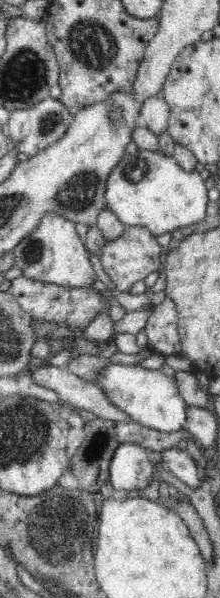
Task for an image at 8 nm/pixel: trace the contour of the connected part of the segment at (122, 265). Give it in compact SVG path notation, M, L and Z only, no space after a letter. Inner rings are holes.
M140 226L125 227L123 235L113 241L106 241L99 253L104 271L111 281L111 291L127 292L136 282L144 280L150 273L158 272L163 263L164 250L155 235Z

